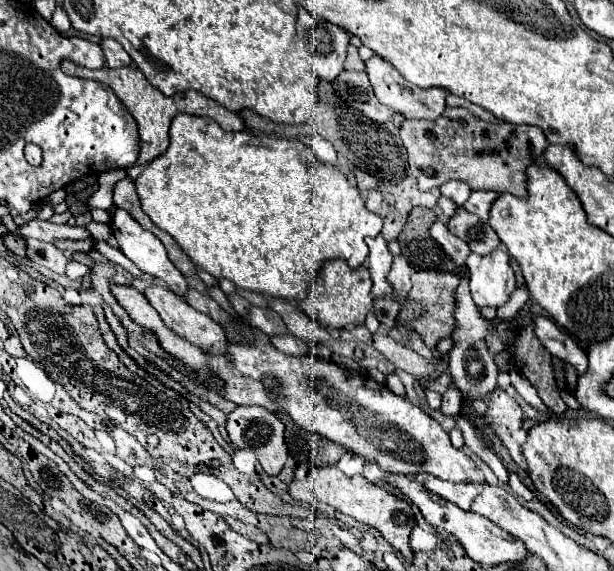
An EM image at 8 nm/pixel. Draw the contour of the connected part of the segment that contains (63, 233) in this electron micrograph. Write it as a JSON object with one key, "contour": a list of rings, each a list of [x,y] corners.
{"contour":[[[31,220],[29,224],[21,226],[17,234],[21,234],[23,238],[39,238],[43,242],[53,242],[59,238],[81,240],[83,228],[81,226],[69,226],[69,224],[51,224],[45,220]]]}

